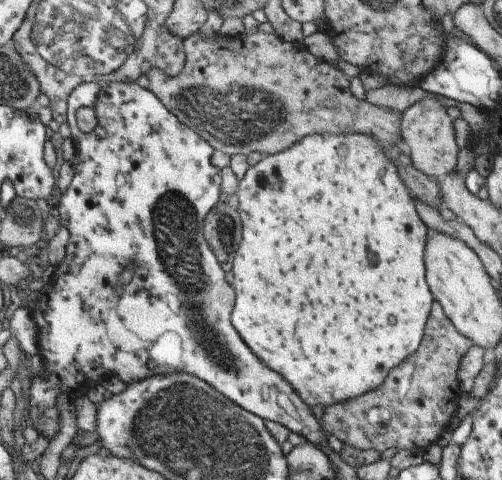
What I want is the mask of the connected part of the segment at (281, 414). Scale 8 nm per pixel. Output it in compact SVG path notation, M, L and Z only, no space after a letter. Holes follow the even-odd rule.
M81 81L77 88L72 89L68 98L67 116L64 118L71 129L71 137L76 144L76 152L71 164L74 168L72 182L69 187L60 194L60 200L56 206L55 213L60 220L60 224L65 226L69 231L70 238L66 246L63 262L54 267L53 276L36 300L36 305L32 311L32 318L38 328L39 354L43 359L43 370L39 374L32 374L27 385L27 411L25 420L30 426L36 428L39 434L46 439L52 439L58 431L60 419L57 409L57 397L62 394L69 394L71 398L87 395L89 386L98 382L103 376L117 376L119 380L129 385L134 382L141 382L150 376L159 376L166 374L175 374L175 372L184 372L196 376L200 380L207 382L209 386L215 388L218 392L229 398L232 402L244 410L257 415L264 421L273 421L279 423L290 432L303 436L309 443L314 444L317 448L329 446L327 433L322 428L322 424L313 416L311 409L293 390L293 386L275 370L267 368L243 342L239 332L235 330L231 322L231 313L235 308L235 290L233 286L225 280L225 272L211 250L203 234L204 220L207 214L211 212L219 199L222 198L222 172L219 167L211 162L211 155L214 148L193 132L192 128L187 128L185 124L179 122L179 118L171 114L165 104L153 94L149 89L141 87L134 82L109 82L98 81L88 82ZM85 107L93 107L97 115L97 126L91 132L82 132L77 127L77 119L74 116L75 110Z

